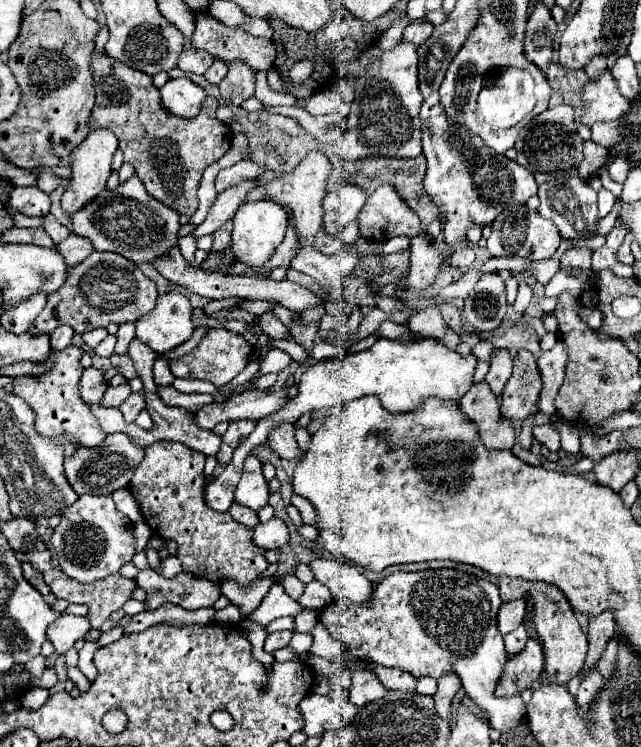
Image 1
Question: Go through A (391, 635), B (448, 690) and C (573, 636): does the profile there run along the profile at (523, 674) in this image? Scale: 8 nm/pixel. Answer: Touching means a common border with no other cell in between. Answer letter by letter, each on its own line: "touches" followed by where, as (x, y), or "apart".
A: touches (498, 681)
B: apart
C: touches (543, 655)

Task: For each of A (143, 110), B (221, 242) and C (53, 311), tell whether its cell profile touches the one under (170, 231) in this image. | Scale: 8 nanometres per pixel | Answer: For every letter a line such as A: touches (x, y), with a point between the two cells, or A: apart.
A: touches (154, 197)
B: apart
C: touches (118, 254)

